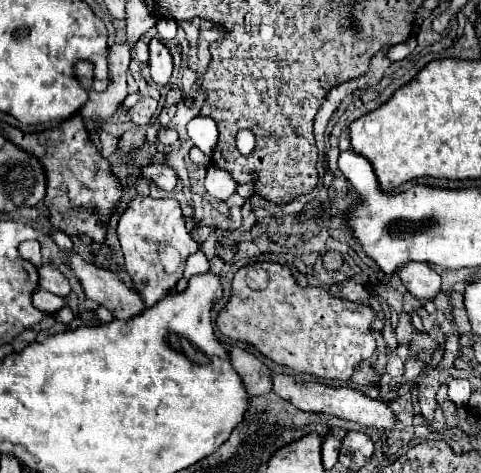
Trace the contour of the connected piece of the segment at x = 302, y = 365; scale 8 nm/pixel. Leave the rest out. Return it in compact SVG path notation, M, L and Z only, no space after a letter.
M258 263L270 275L264 291L252 291L244 279L248 267L242 267L232 281L232 297L216 317L222 335L248 343L268 359L286 365L298 373L310 373L326 379L348 381L354 367L374 353L372 323L376 311L362 303L330 297L322 287L298 287L286 265Z

